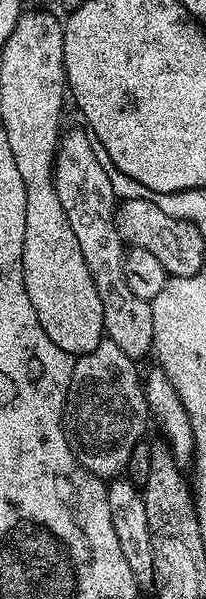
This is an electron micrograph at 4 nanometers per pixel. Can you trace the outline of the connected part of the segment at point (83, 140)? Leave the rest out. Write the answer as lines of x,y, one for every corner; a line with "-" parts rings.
74,129
71,133
66,131
61,134
54,156
56,195
60,195
60,203
68,215
68,224
76,235
76,243
80,243
88,275
92,275
92,283
96,283
96,295
100,295
100,303
104,307
105,336
116,343
116,347
120,347
124,355
135,359
146,356
149,358
154,348
152,307
150,302
137,297
132,287
128,287
128,246
118,230
116,198
110,170
103,167
100,159
96,159
94,146
95,142
89,132
81,133

